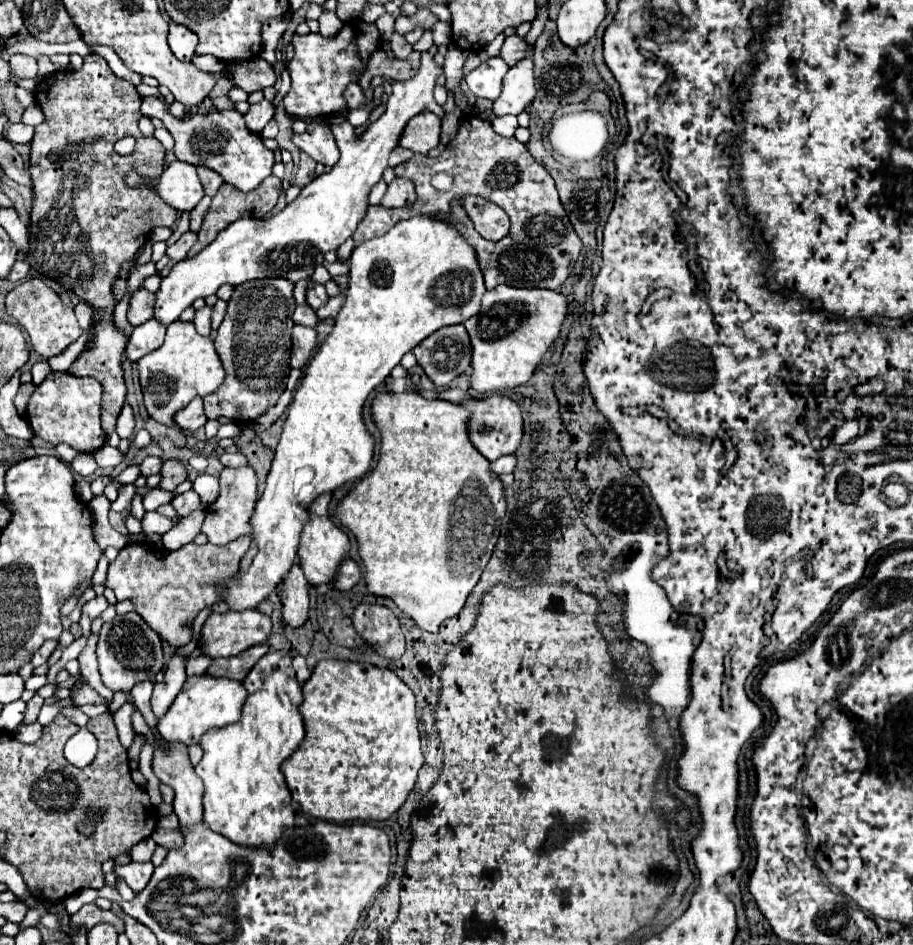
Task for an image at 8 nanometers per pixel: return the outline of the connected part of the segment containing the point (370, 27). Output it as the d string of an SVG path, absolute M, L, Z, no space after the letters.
M354 18L350 22L350 34L346 22L340 34L332 40L320 34L308 34L308 36L294 34L294 58L286 64L292 86L288 94L282 98L286 112L292 116L332 116L334 112L346 108L342 92L350 82L360 80L370 60L370 54L378 48L378 42L380 32L376 24L366 24L360 18Z

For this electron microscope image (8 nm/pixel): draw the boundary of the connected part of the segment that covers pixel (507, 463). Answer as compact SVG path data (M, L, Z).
M510 454L510 456L500 456L498 460L494 460L490 464L490 470L494 474L512 474L514 466L516 466L516 458L514 458L514 454Z

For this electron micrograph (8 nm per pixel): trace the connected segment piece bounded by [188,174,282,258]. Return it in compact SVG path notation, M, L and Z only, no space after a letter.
M270 174L254 192L240 192L238 188L230 186L230 184L222 184L220 190L216 192L216 196L212 198L212 204L210 204L210 210L206 212L204 216L204 222L202 222L202 228L198 232L198 240L196 244L190 248L188 252L188 258L196 256L198 252L202 252L202 248L206 248L226 226L230 226L232 222L236 222L238 218L264 218L278 202L280 198L280 190L282 190L282 180L276 178L274 174Z

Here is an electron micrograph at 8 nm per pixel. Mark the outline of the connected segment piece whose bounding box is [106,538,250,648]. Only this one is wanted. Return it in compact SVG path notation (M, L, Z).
M238 538L228 546L214 546L210 542L198 546L190 542L166 554L150 548L146 542L126 546L120 550L118 558L110 562L106 586L114 590L118 602L124 598L132 600L136 612L146 620L146 624L158 632L160 638L168 640L170 646L180 648L192 638L192 628L186 624L192 622L200 610L220 600L216 590L218 580L226 580L226 576L234 576L234 572L238 572L240 560L248 548L250 538Z

